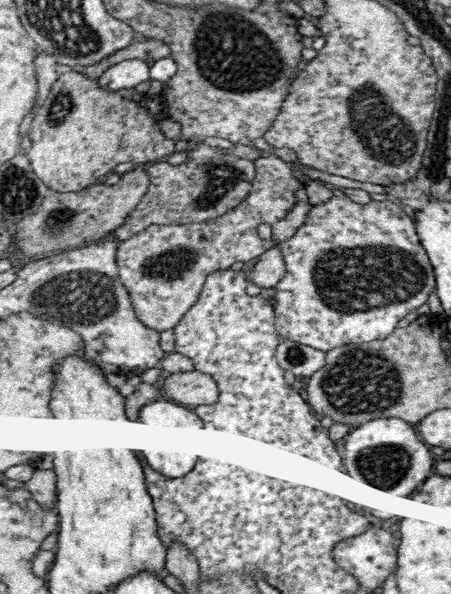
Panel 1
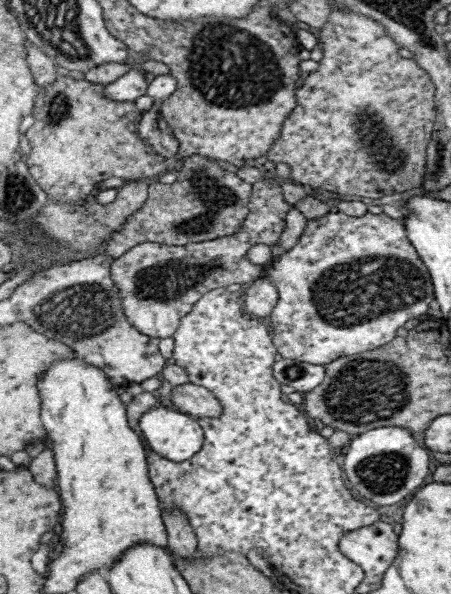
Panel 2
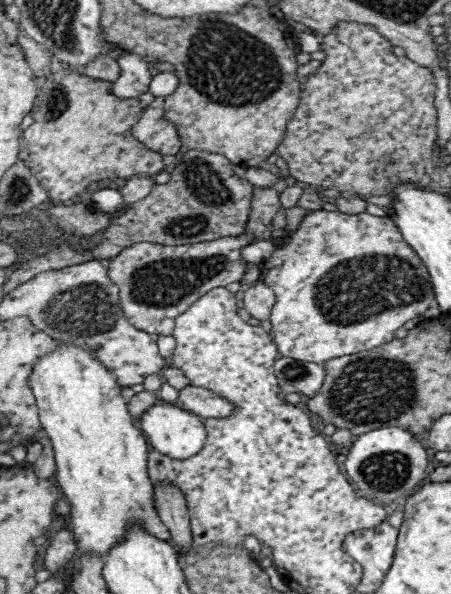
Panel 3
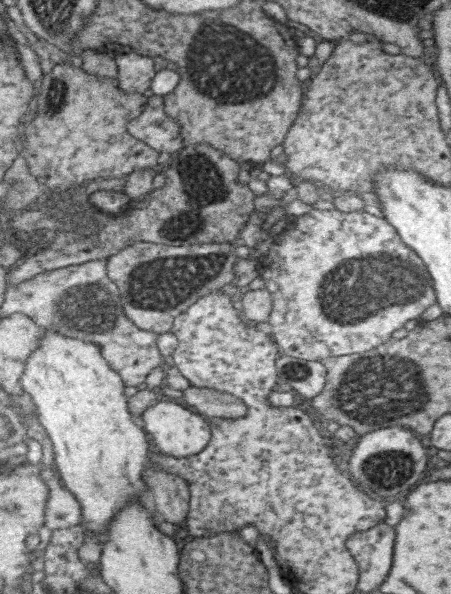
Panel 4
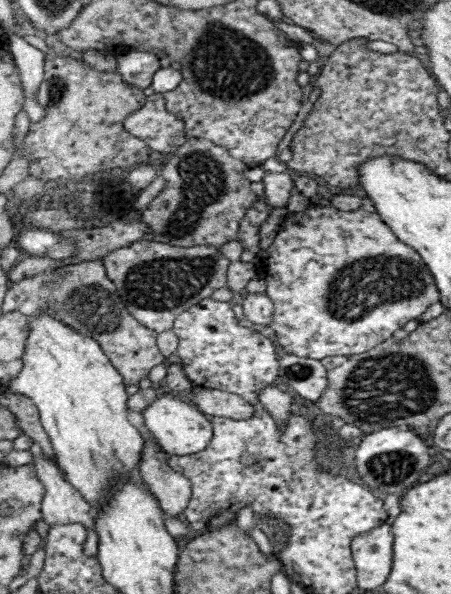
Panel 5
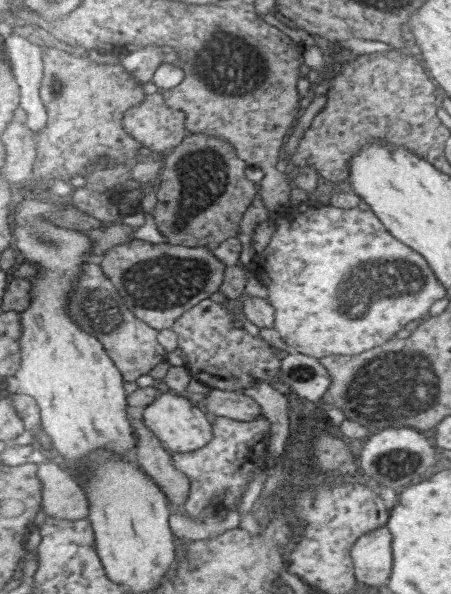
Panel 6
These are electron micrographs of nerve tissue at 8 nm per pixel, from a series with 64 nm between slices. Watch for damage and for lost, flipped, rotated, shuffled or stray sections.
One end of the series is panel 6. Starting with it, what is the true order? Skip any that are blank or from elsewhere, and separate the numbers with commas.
6, 5, 4, 3, 2, 1

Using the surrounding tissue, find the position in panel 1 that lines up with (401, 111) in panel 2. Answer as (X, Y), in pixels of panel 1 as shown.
(403, 98)

